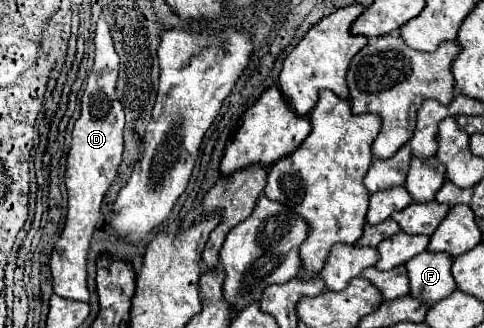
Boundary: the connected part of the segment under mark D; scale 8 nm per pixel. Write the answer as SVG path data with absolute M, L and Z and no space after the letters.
M103 19L97 21L95 29L95 63L87 77L87 87L81 97L81 115L73 127L73 143L67 155L65 187L69 195L67 221L59 241L51 253L51 275L53 291L59 297L89 303L87 289L87 251L95 231L95 223L101 217L101 203L115 181L121 155L123 155L123 125L125 113L115 95L115 81L119 71L119 55L115 53L109 27Z

